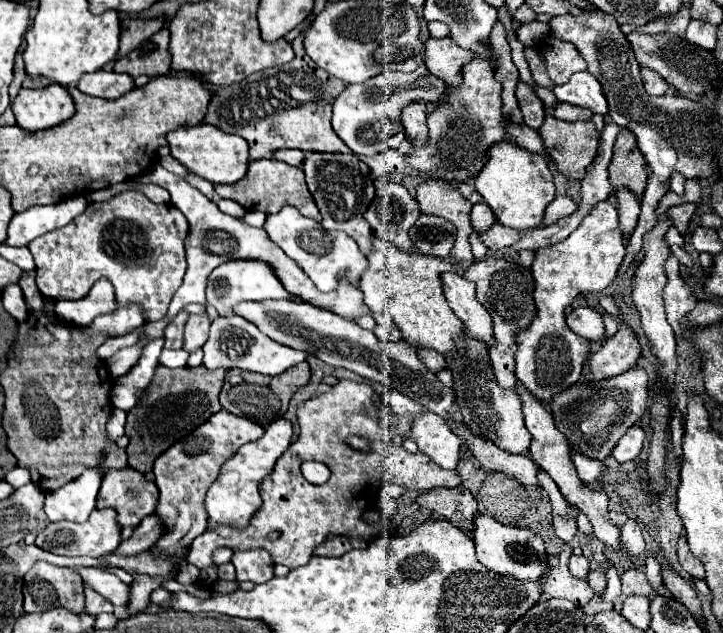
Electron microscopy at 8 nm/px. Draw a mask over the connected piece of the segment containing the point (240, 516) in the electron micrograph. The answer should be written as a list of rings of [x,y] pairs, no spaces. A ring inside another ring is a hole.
[[[277,419],[265,429],[261,439],[241,445],[237,453],[223,463],[219,477],[209,487],[207,497],[205,497],[205,507],[207,507],[211,523],[227,523],[235,527],[245,527],[249,523],[251,515],[259,509],[259,503],[261,503],[259,483],[265,475],[273,471],[275,461],[289,447],[291,437],[293,437],[291,423],[287,419]]]

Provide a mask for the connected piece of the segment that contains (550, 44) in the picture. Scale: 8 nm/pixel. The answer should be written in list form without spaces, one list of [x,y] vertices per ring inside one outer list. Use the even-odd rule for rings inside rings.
[[[549,33],[541,37],[537,49],[541,51],[547,67],[547,75],[555,85],[567,83],[567,79],[573,73],[587,69],[587,63],[569,41],[561,41]]]

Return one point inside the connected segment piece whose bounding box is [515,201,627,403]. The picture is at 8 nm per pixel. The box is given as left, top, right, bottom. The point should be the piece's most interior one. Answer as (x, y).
(549, 355)

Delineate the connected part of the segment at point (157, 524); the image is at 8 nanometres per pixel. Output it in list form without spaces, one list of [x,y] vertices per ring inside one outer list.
[[[149,515],[147,519],[143,519],[143,523],[139,523],[139,527],[135,527],[133,535],[123,541],[115,553],[119,555],[137,555],[139,551],[147,551],[147,547],[153,547],[157,543],[157,537],[163,535],[163,523],[157,515]]]

